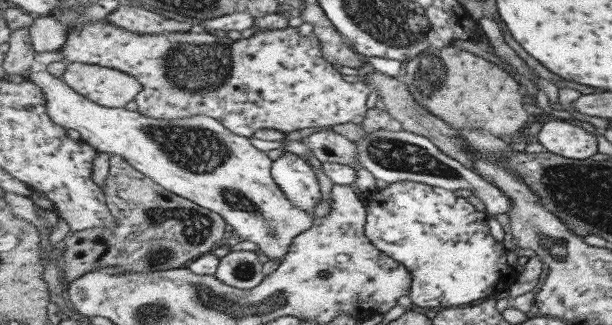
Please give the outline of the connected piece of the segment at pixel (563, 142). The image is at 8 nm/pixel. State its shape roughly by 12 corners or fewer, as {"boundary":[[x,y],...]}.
{"boundary":[[554,118],[536,136],[548,152],[582,160],[596,138],[576,122]]}

